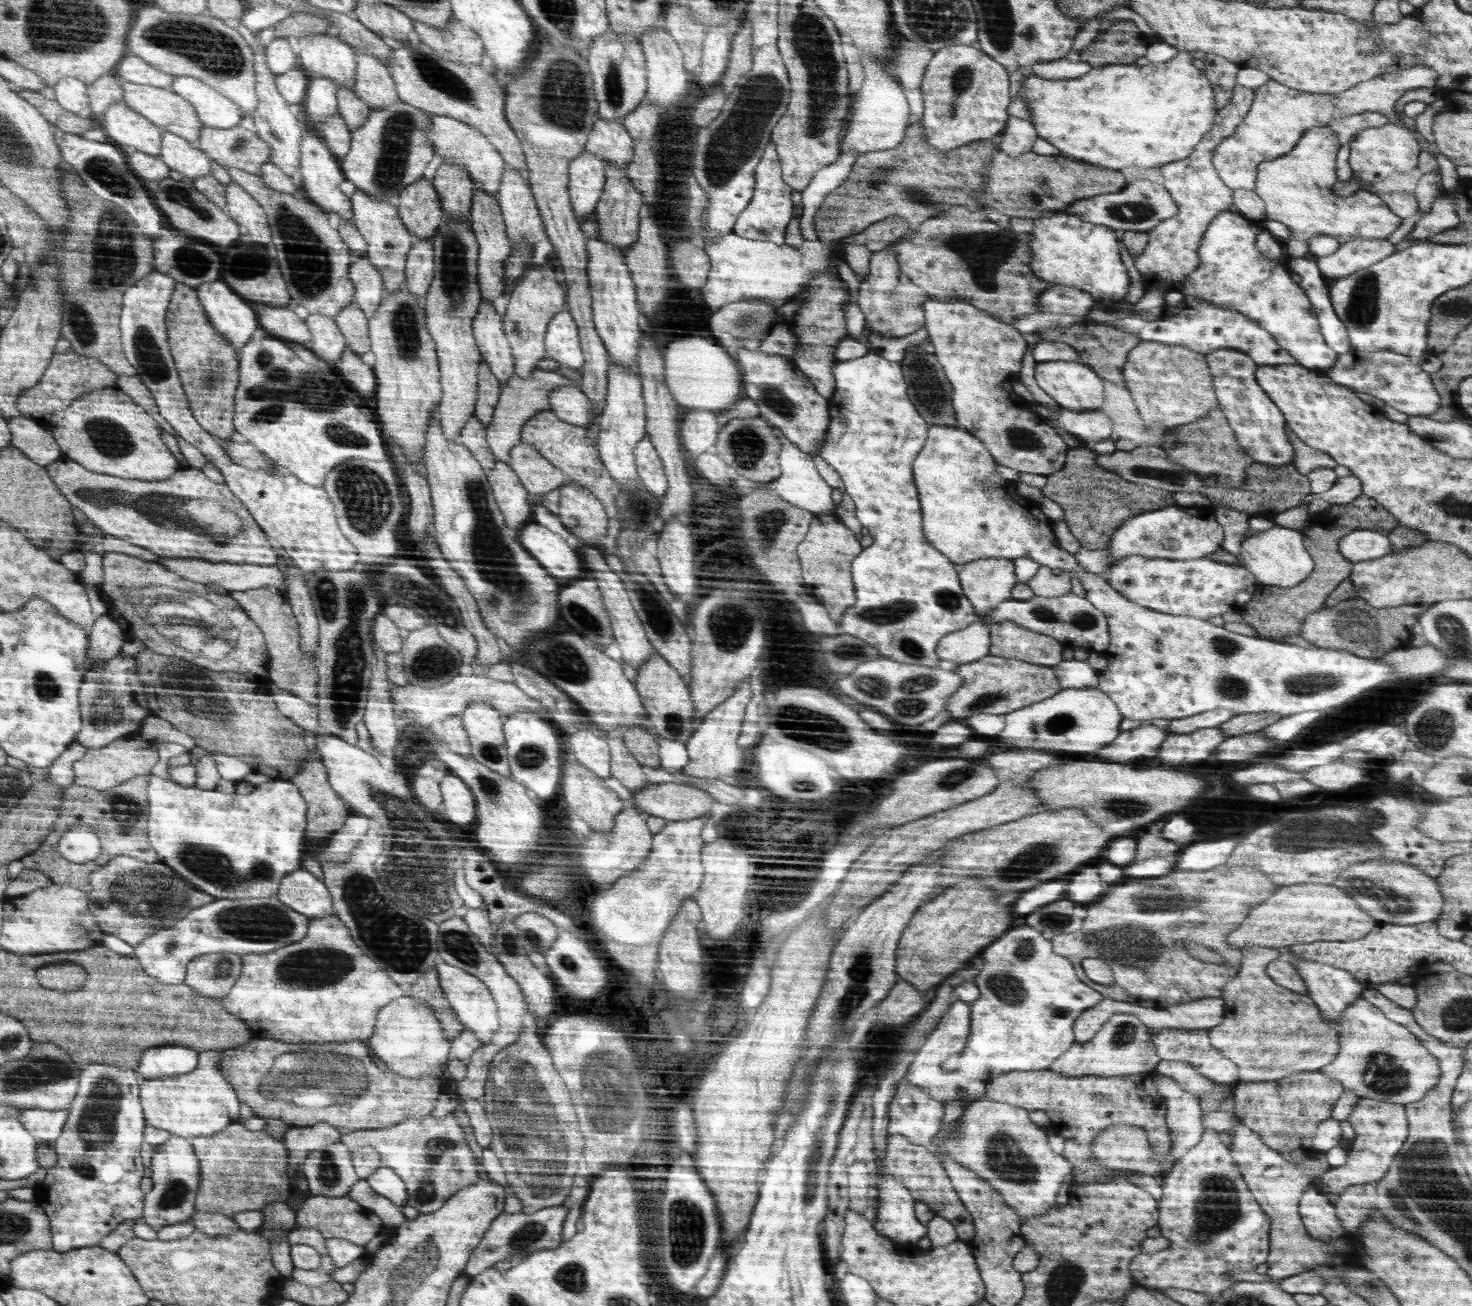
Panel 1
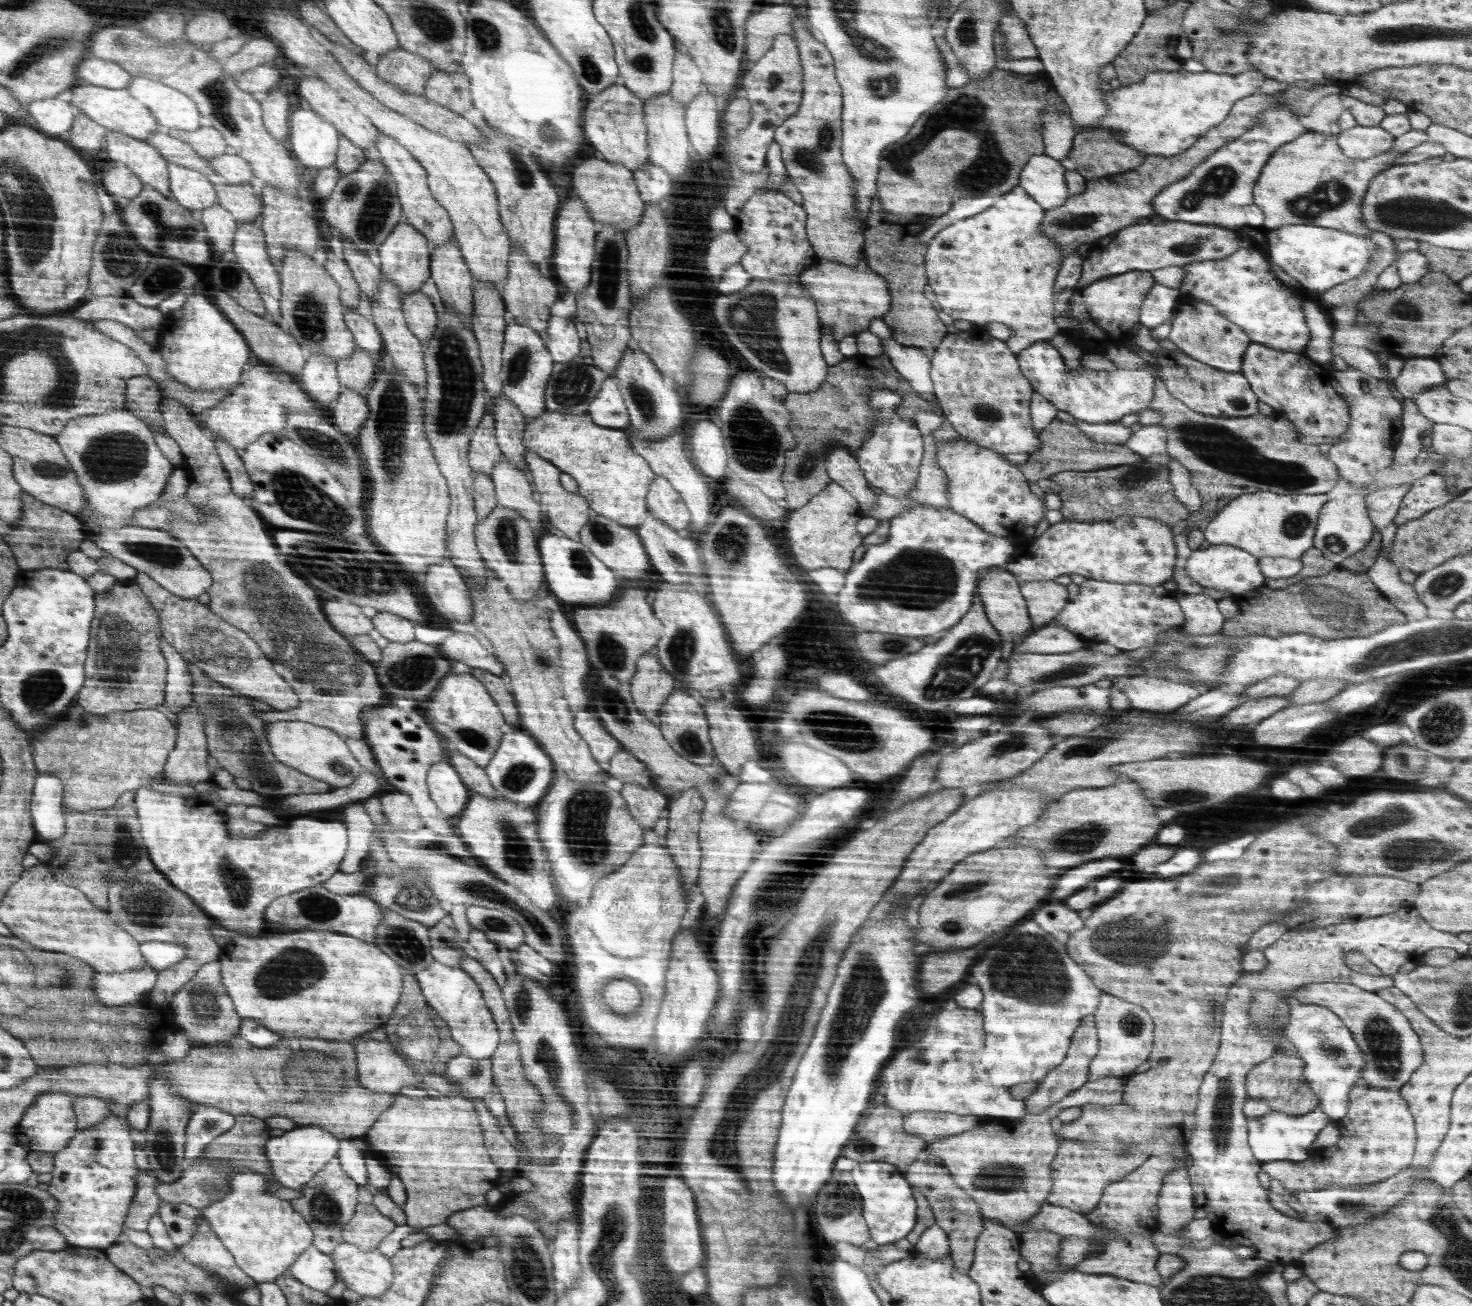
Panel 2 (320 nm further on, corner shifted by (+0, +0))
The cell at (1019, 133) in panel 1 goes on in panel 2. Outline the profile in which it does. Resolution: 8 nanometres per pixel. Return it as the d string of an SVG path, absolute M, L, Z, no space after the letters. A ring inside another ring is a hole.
M1019 184L1012 190L1009 190L1006 194L997 197L994 201L992 208L984 210L984 212L975 214L974 216L963 218L958 222L954 222L943 228L938 232L932 240L929 241L927 249L925 251L925 269L927 276L927 285L933 290L936 300L935 302L940 305L942 312L956 320L968 320L976 325L983 326L988 322L1002 322L1011 328L1014 336L1006 340L1006 346L1016 356L1021 353L1022 350L1030 348L1039 341L1046 341L1056 336L1062 329L1056 324L1054 315L1054 299L1053 294L1055 292L1055 280L1058 277L1059 270L1063 260L1067 257L1061 255L1061 248L1048 237L1042 231L1039 231L1039 224L1044 218L1045 210L1038 204Z

